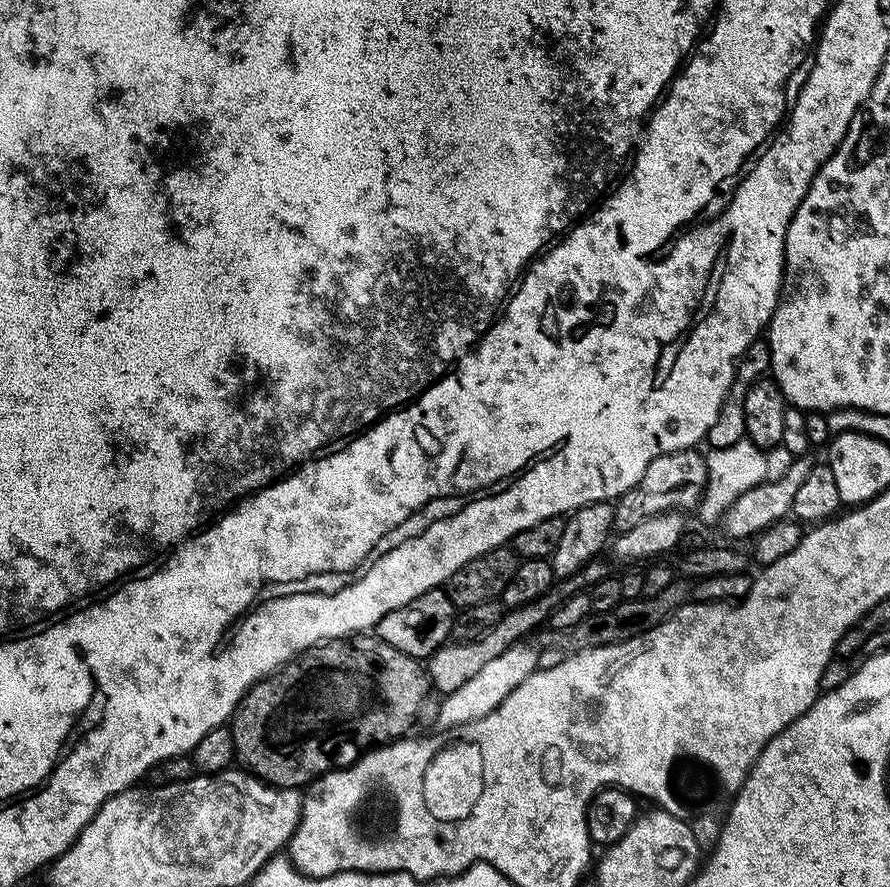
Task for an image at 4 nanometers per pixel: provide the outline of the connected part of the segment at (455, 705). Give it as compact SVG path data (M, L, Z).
M521 642L514 645L510 650L498 654L498 658L493 658L491 662L486 662L470 682L458 686L458 690L447 693L440 704L440 713L437 714L436 720L444 728L459 729L466 724L473 724L475 720L483 720L486 714L490 714L530 674L537 669L538 651L535 647L531 648L528 642Z

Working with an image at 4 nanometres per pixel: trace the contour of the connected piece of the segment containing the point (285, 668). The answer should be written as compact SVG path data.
M353 634L347 638L323 641L316 647L301 652L299 656L271 672L257 684L253 684L248 689L248 693L241 698L239 706L230 717L234 750L236 751L235 763L243 771L255 776L258 780L263 780L265 784L271 784L273 788L303 789L334 768L349 768L362 755L362 750L369 746L390 744L393 740L401 739L405 734L411 733L413 731L413 729L411 730L412 723L415 722L416 715L419 714L428 692L430 693L430 681L425 665L412 656L402 654L402 650L394 650L394 646L386 646L386 642L379 640L375 634Z

